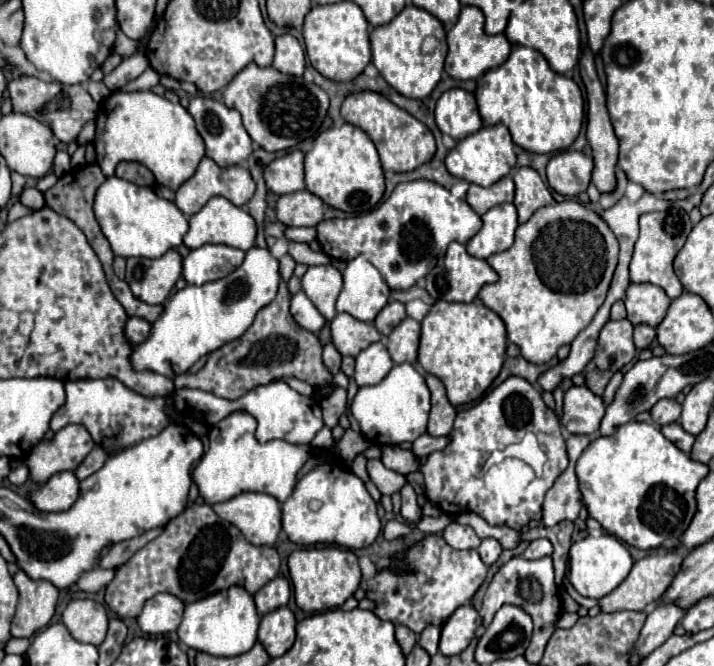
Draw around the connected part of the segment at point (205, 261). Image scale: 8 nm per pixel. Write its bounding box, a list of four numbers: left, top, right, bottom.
[182,245,244,285]

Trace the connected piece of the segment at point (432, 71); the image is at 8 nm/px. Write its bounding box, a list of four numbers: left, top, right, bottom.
[370,5,446,99]

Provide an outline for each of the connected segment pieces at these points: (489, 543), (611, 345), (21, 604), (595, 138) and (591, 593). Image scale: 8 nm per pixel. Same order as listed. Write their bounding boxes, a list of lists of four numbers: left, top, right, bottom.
[[478,539,502,567],[592,319,636,371],[12,571,58,637],[580,49,618,193],[568,533,634,599]]

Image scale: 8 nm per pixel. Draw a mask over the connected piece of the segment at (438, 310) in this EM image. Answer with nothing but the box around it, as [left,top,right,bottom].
[418,301,506,405]

